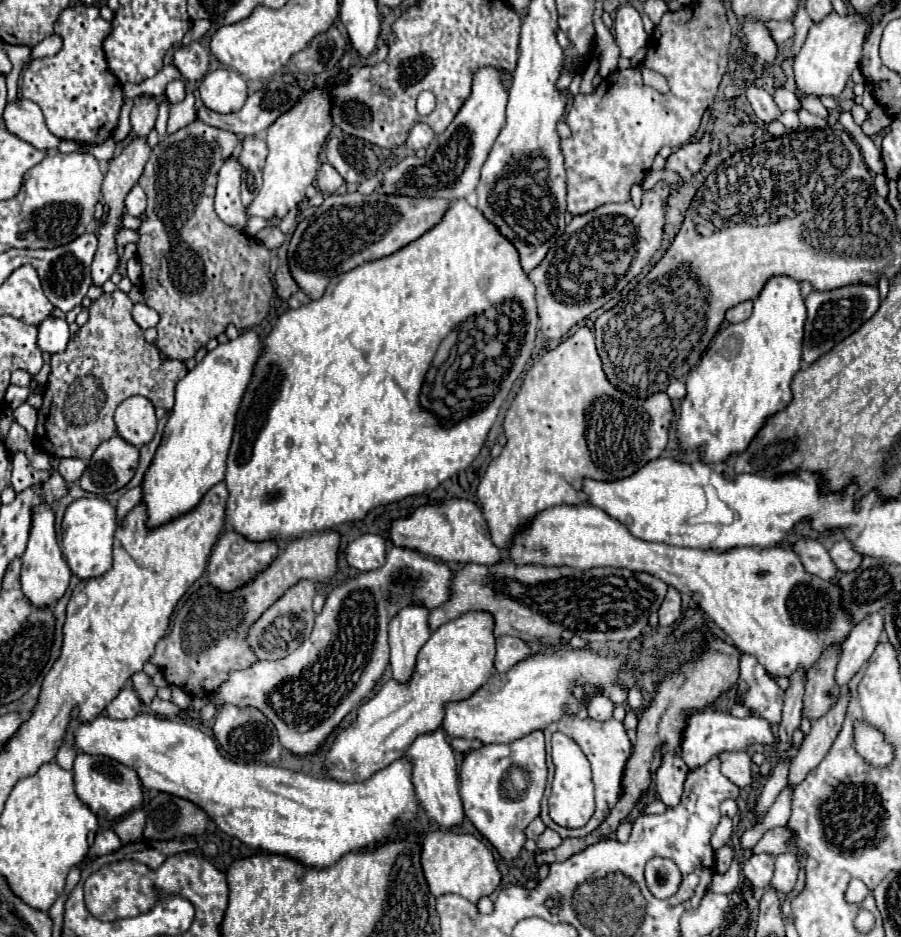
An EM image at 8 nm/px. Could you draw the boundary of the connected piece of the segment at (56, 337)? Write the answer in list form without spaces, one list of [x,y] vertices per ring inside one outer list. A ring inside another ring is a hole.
[[[48,317],[38,325],[38,347],[48,353],[62,353],[68,345],[70,333],[64,319]]]

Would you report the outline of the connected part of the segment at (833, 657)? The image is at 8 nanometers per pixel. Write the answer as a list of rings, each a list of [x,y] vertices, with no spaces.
[[[832,643],[816,665],[808,671],[808,685],[806,685],[806,695],[804,695],[804,715],[810,719],[822,717],[834,703],[836,697],[840,695],[840,689],[836,689],[834,673],[838,665],[838,643]]]

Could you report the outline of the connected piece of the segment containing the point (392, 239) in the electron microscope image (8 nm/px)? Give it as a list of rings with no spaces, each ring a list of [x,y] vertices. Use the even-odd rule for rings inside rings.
[[[358,191],[328,195],[320,207],[302,215],[288,245],[288,269],[310,299],[320,299],[332,277],[400,251],[438,225],[448,209],[448,199],[416,199],[386,193],[362,195]]]

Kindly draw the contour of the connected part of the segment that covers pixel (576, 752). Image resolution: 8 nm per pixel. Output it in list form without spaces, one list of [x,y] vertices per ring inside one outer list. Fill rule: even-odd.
[[[564,733],[558,735],[558,759],[560,767],[556,767],[556,793],[552,791],[548,805],[550,805],[550,817],[562,825],[562,827],[582,827],[588,823],[588,819],[594,813],[594,783],[590,773],[590,763],[582,749]],[[560,769],[560,773],[558,773]]]

